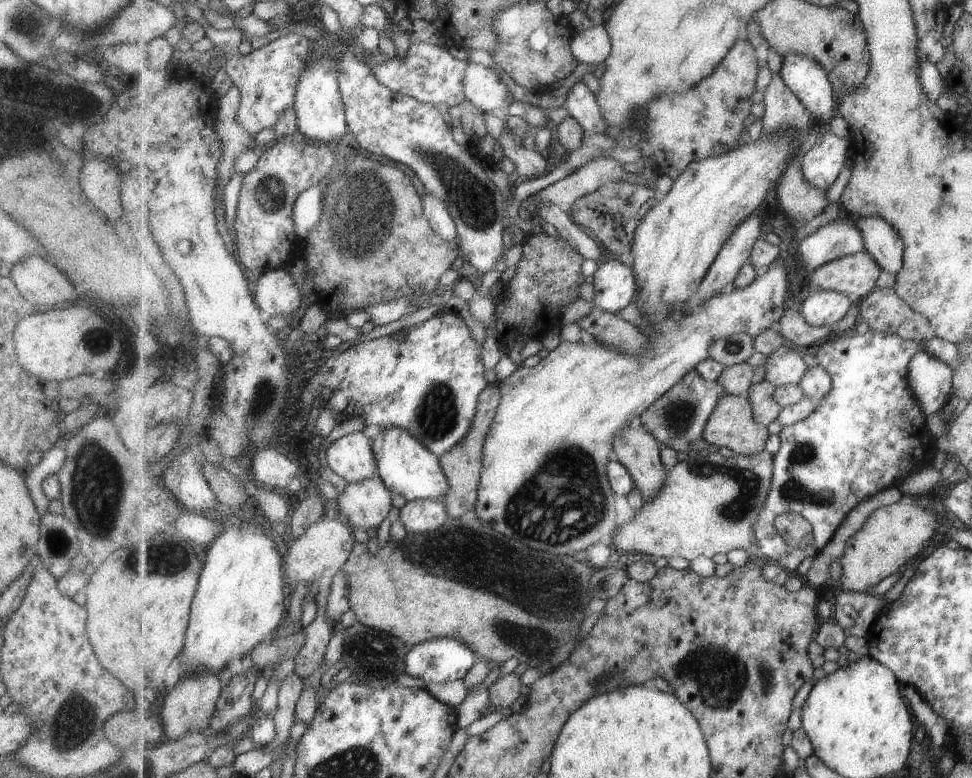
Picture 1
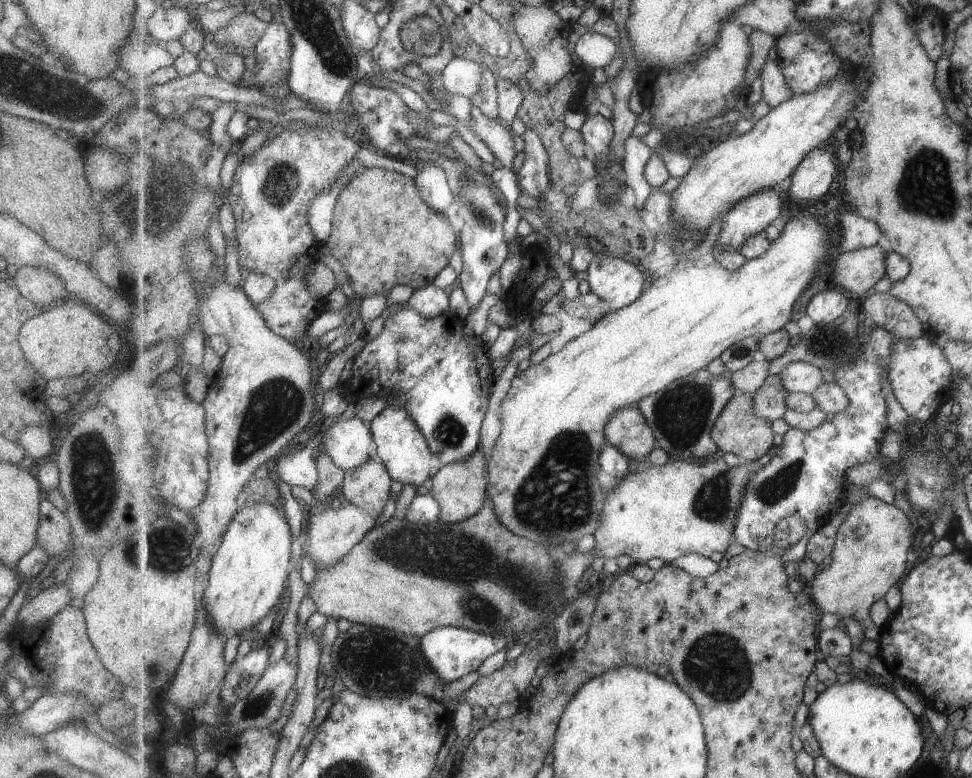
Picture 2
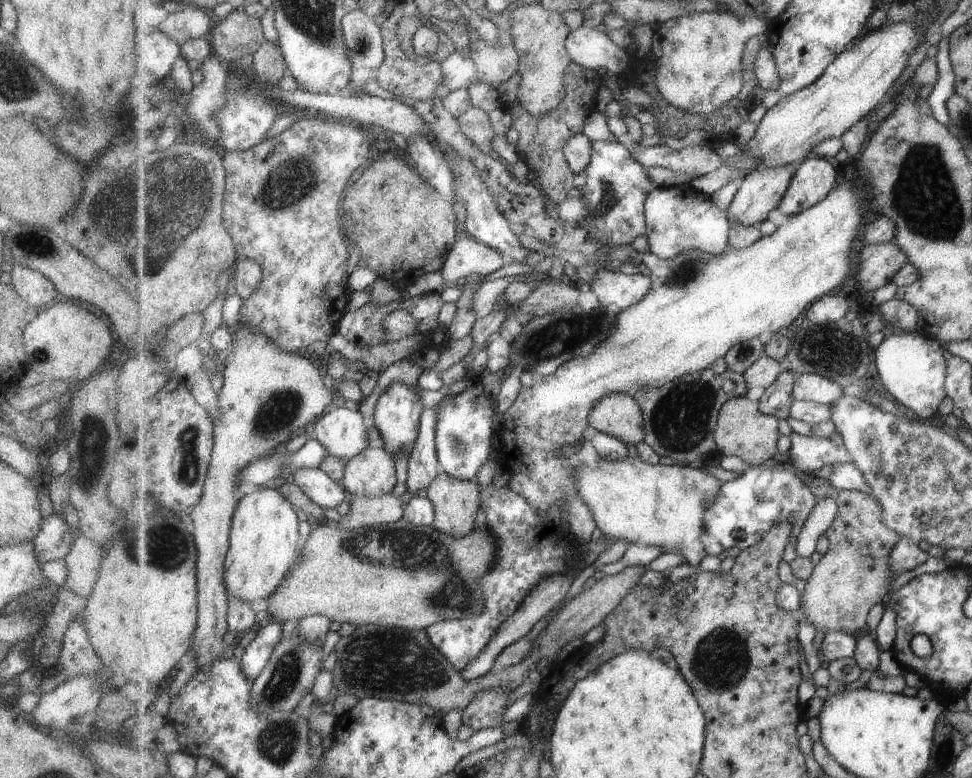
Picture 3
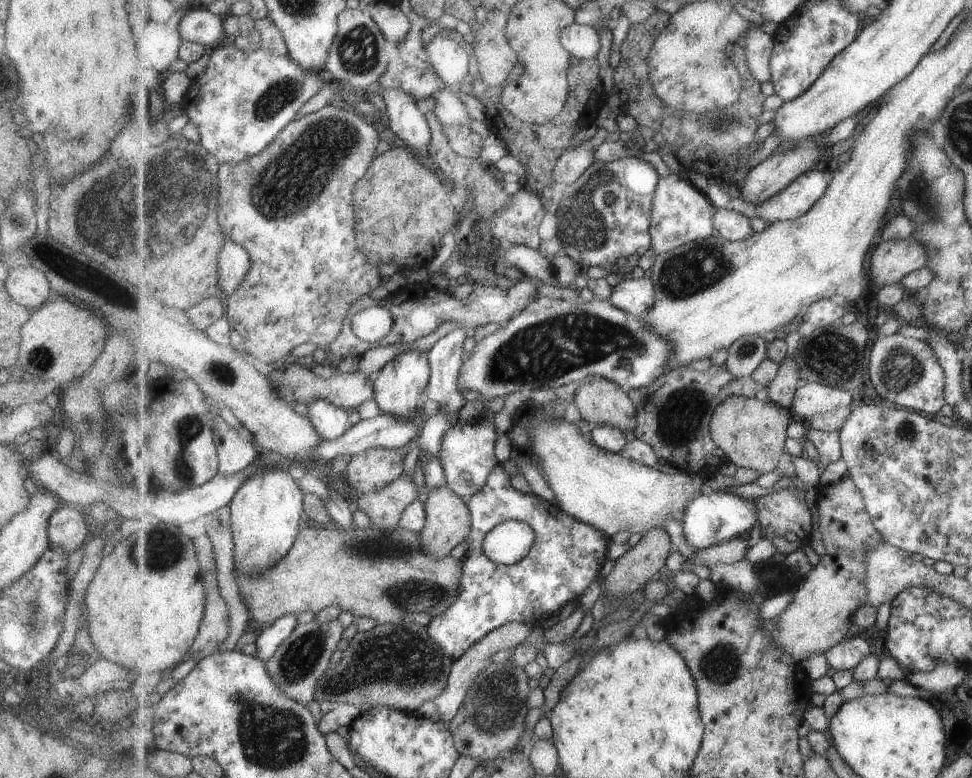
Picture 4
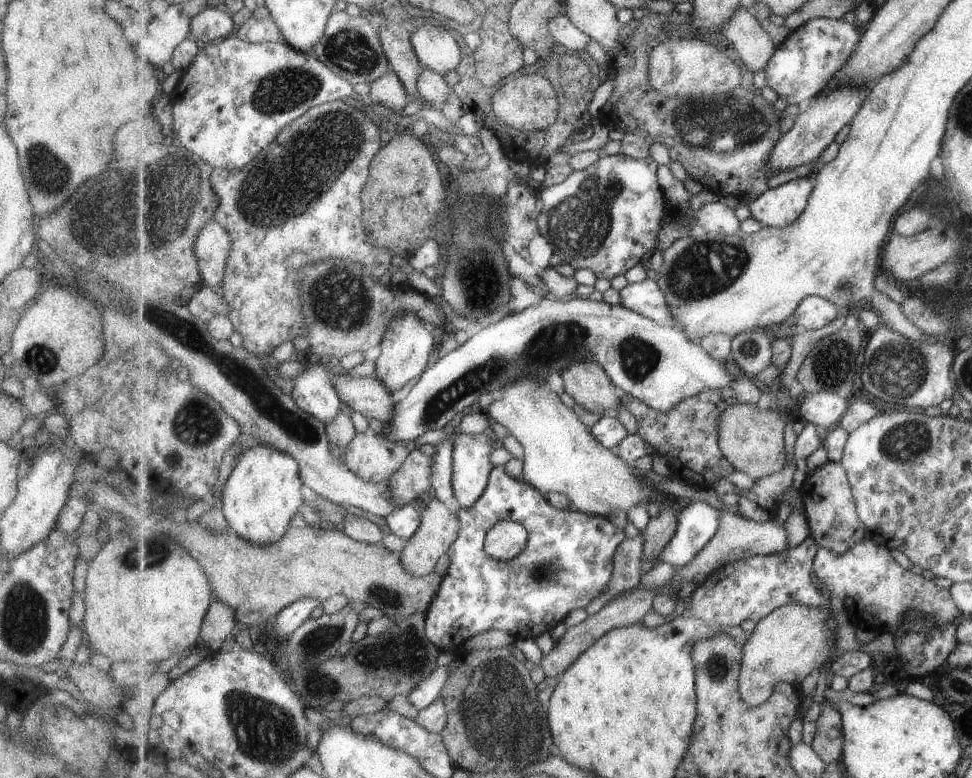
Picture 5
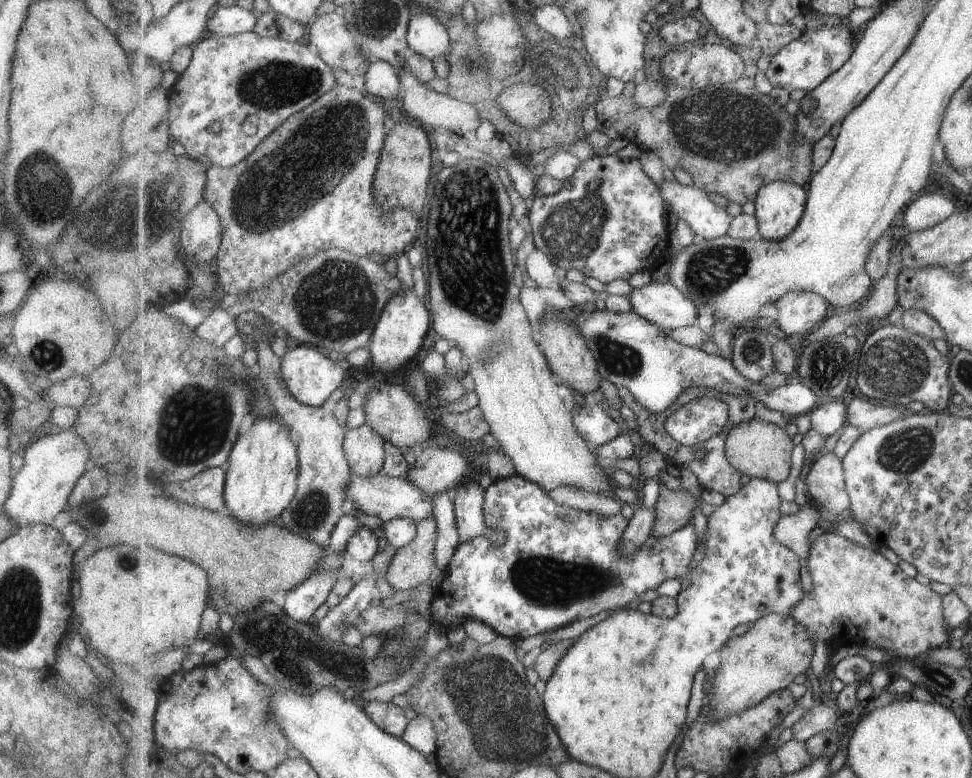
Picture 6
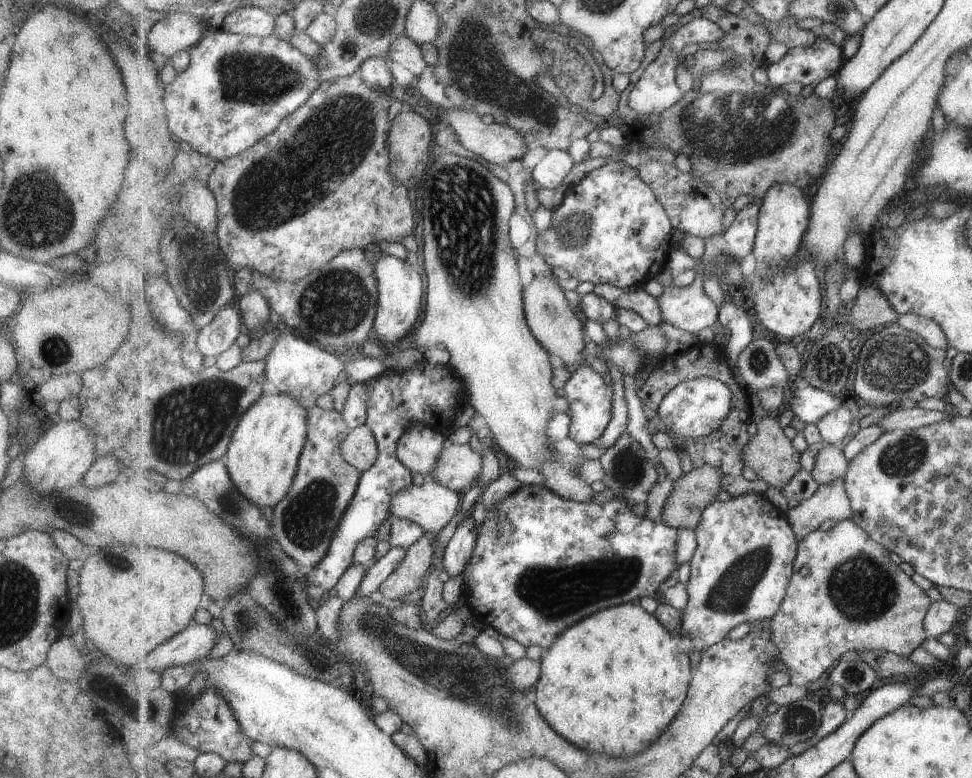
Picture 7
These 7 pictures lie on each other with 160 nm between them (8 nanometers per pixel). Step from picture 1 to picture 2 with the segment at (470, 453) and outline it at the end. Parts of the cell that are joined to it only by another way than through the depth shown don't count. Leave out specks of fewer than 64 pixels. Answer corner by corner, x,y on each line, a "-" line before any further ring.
481,446
468,459
443,465
429,484
430,491
441,503
440,520
455,524
476,515
483,508
484,497
488,496
489,473
488,456

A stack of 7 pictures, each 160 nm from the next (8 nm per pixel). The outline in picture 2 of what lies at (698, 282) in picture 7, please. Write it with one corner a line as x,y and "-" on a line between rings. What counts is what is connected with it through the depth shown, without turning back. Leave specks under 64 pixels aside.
597,256
584,277
591,290
609,302
614,312
633,304
647,290
646,275
635,264
611,256

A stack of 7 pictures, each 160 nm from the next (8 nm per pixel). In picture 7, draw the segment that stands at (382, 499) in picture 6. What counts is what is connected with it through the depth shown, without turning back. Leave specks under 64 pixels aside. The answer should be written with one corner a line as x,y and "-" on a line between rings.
425,479
418,485
410,484
400,490
392,500
392,520
409,519
434,532
445,528
460,508
461,496
450,488

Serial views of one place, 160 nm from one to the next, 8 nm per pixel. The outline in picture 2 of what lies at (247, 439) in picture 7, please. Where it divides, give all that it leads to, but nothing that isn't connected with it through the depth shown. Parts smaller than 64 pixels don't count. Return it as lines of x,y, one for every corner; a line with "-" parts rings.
255,503
241,507
228,526
224,538
218,544
215,556
208,573
208,582
200,597
212,624
226,640
237,640
253,626
257,626
263,618
271,614
271,610
279,606
281,596
285,592
285,580
289,576
291,565
294,564
299,549
299,543
291,534
291,526
285,516
271,503

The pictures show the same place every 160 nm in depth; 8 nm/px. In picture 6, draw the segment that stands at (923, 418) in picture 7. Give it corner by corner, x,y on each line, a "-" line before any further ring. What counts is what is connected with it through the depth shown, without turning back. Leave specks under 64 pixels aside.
853,398
848,406
847,424
867,432
876,426
883,426
907,415
903,408
895,406
874,406
871,399

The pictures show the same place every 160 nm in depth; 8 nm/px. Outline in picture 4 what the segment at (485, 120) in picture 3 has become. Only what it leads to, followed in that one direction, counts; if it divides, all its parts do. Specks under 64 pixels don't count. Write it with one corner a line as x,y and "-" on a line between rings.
445,85
433,98
436,101
433,109
439,122
443,125
469,125
473,120
469,116
469,108
461,102
456,88

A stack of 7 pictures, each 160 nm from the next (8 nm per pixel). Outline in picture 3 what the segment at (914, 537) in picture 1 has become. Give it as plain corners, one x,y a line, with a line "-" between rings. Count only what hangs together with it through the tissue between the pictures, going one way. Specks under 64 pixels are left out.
847,489
839,492
837,502
837,516
826,532
829,549
806,582
802,608
813,628
853,634
867,626
869,610
875,604
886,604
894,580
890,554
904,536
885,522
875,495

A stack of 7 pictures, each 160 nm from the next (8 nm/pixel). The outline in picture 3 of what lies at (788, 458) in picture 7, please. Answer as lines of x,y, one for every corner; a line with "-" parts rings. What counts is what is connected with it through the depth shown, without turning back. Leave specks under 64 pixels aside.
733,397
724,404
716,428
716,441
721,454
740,457
749,466
762,465
769,458
780,458
777,453
779,440
779,417
765,415
761,412
760,402
750,401
744,397

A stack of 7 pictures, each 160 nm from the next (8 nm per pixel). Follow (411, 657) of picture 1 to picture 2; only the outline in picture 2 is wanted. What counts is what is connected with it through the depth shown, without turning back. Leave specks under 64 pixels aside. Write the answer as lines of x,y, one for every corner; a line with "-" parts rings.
439,627
422,636
421,646
434,671
445,683
449,683
478,672
491,655
509,647
509,642
503,634
486,635
459,627

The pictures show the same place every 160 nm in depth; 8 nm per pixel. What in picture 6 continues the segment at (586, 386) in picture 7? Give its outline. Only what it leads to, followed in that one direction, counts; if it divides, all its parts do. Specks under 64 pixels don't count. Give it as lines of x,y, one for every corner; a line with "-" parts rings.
601,390
583,396
584,408
577,411
577,405
573,407
577,430
588,440
593,447
600,447
614,441
620,434
621,424
611,418
607,408
607,398

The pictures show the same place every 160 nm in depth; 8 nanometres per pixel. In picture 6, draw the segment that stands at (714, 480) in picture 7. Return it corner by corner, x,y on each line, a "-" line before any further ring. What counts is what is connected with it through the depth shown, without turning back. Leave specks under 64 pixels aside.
662,484
661,494
655,506
656,521
652,535
666,537
687,526
693,520
692,509
695,507
697,500
689,492
682,488
673,492

